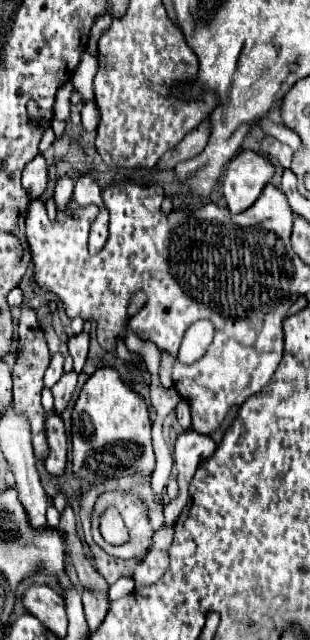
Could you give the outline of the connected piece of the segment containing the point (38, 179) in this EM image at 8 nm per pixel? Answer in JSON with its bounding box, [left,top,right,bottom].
[22,154,48,200]

